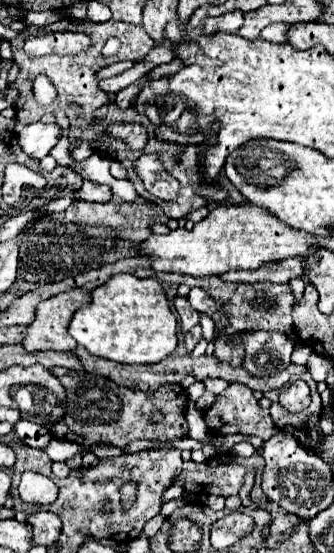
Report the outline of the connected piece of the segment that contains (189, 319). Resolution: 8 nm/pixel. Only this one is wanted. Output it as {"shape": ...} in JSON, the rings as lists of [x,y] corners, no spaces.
{"shape":[[[176,298],[174,300],[174,308],[180,316],[180,326],[182,326],[182,332],[186,334],[192,326],[198,324],[198,312],[188,304],[186,298]]]}

